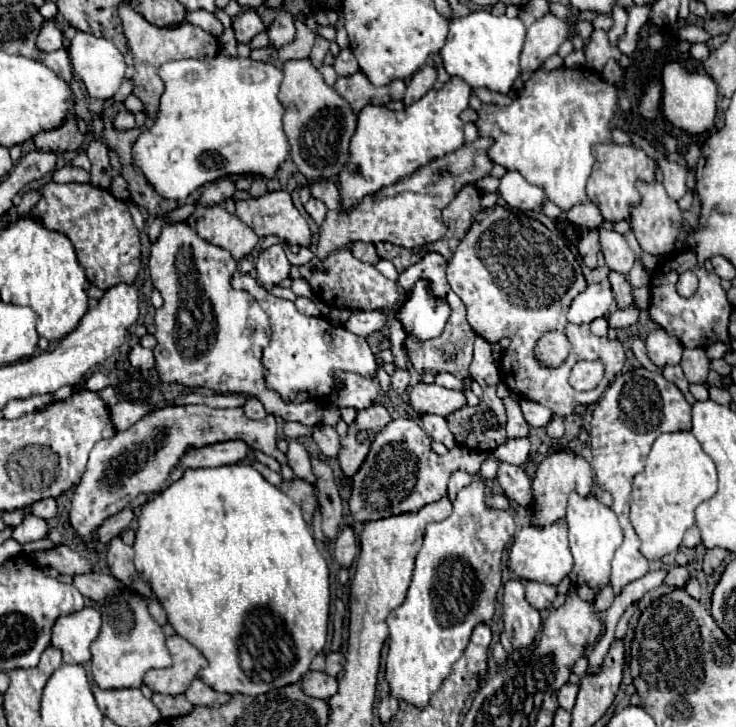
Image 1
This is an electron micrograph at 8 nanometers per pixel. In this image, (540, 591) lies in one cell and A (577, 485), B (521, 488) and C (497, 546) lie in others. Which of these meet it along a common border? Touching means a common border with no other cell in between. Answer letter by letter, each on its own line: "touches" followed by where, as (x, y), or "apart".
A: apart
B: apart
C: apart

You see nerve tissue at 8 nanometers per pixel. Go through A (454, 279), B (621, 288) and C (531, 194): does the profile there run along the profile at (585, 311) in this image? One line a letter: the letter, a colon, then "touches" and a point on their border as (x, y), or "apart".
A: touches (569, 306)
B: touches (612, 292)
C: apart

